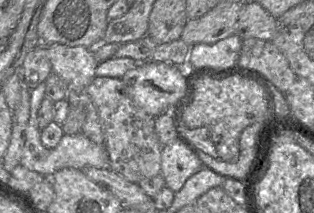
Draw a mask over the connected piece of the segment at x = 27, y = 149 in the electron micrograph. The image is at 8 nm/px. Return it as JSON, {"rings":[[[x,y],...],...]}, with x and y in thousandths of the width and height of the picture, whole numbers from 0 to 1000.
{"rings":[[[127,390],[115,413],[96,423],[96,521],[92,559],[80,606],[80,662],[70,695],[64,775],[121,808],[140,831],[162,831],[175,808],[204,789],[261,793],[296,779],[318,793],[354,793],[344,723],[331,681],[312,681],[283,657],[261,624],[239,634],[204,629],[175,695],[146,695],[127,662],[131,610],[121,601],[118,526],[140,460],[143,390]]]}

